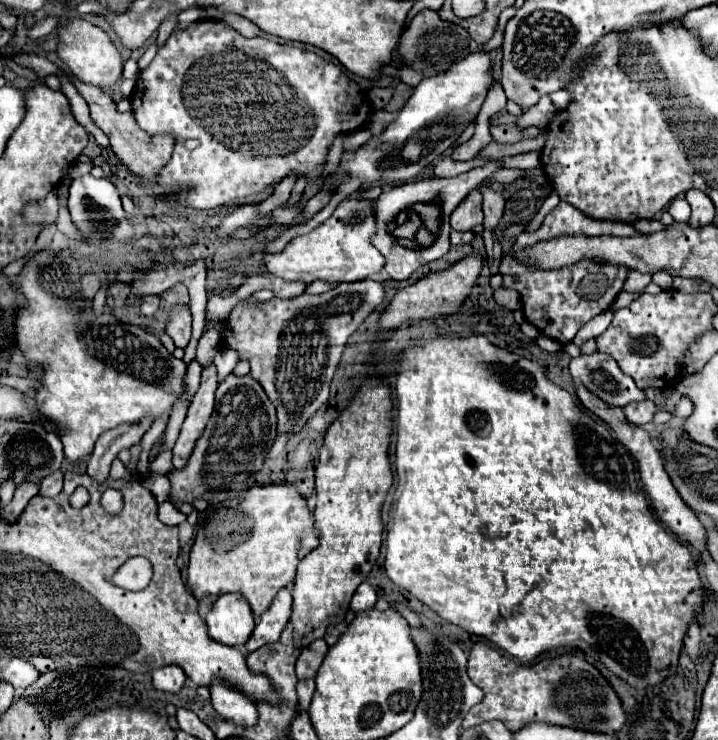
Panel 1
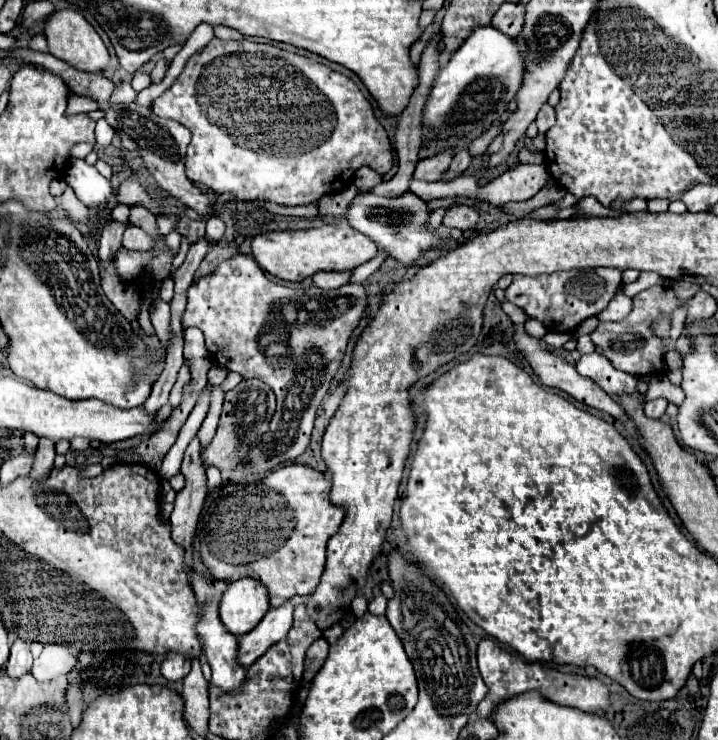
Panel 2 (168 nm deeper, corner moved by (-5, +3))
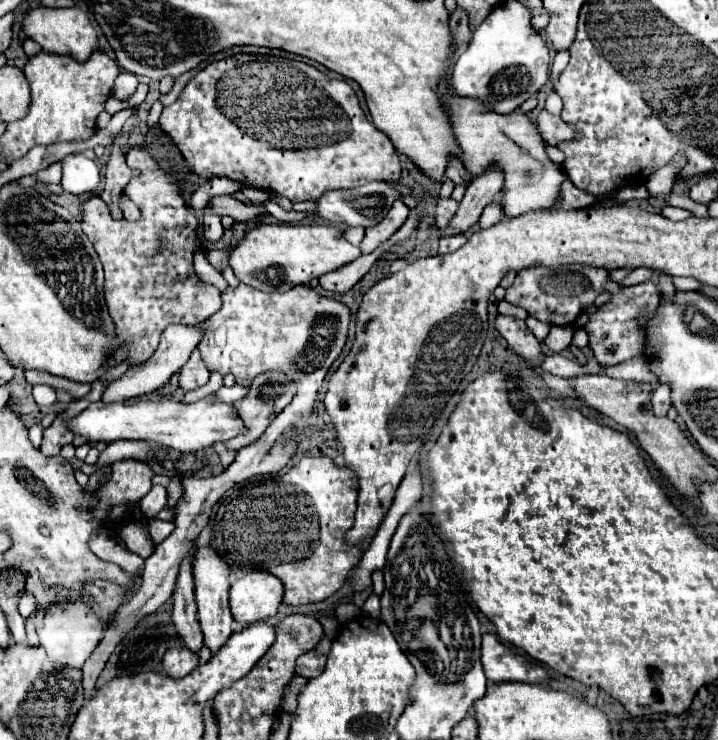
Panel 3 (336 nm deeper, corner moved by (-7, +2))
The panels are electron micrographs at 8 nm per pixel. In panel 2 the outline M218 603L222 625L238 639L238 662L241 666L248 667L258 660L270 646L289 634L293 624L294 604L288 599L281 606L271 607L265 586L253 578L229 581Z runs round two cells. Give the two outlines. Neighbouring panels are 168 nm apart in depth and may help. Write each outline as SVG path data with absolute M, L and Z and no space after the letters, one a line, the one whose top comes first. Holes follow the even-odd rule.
M253 578L229 581L218 603L222 625L237 639L253 630L271 607L265 586Z
M286 600L281 606L270 607L259 624L238 639L238 662L248 667L266 650L289 634L293 624L294 604Z

